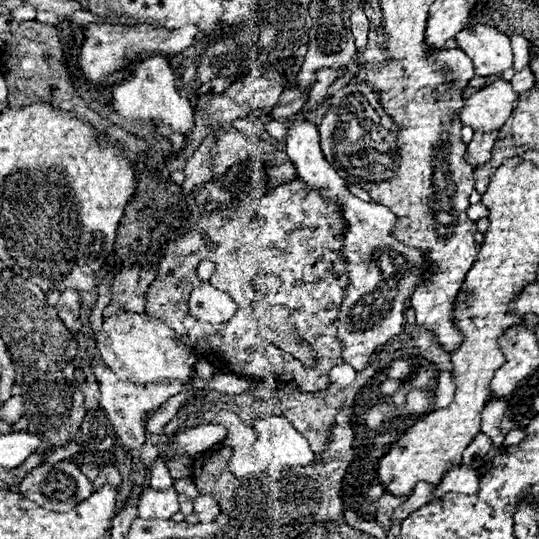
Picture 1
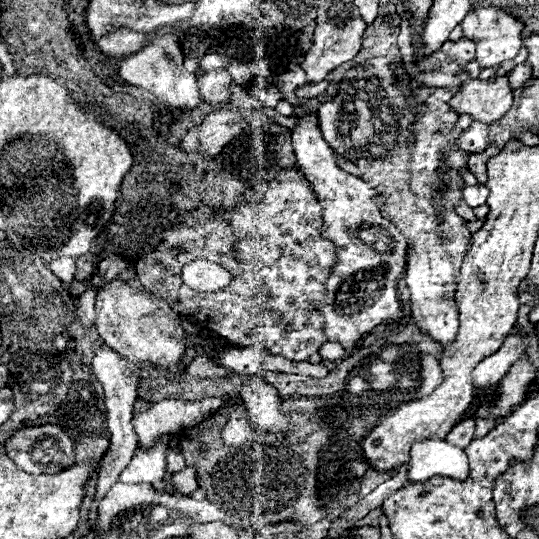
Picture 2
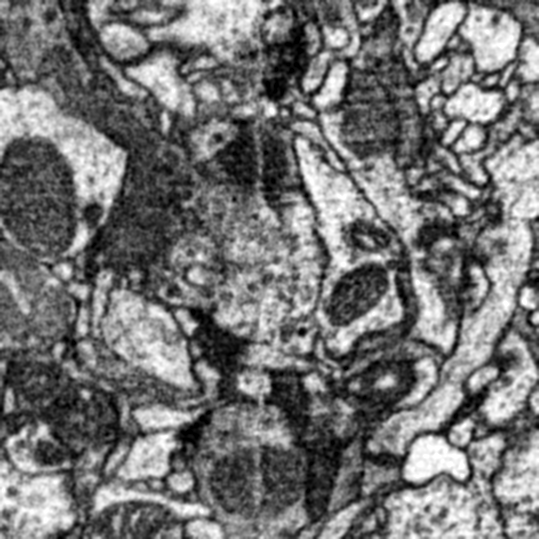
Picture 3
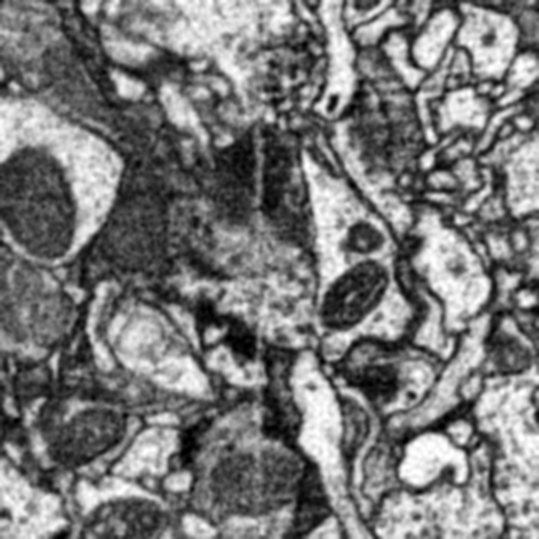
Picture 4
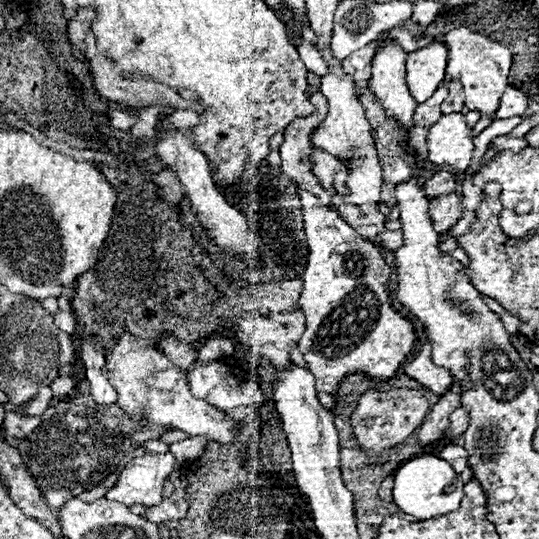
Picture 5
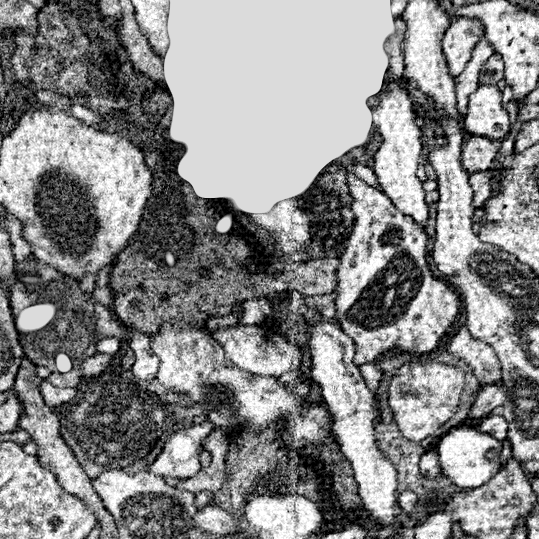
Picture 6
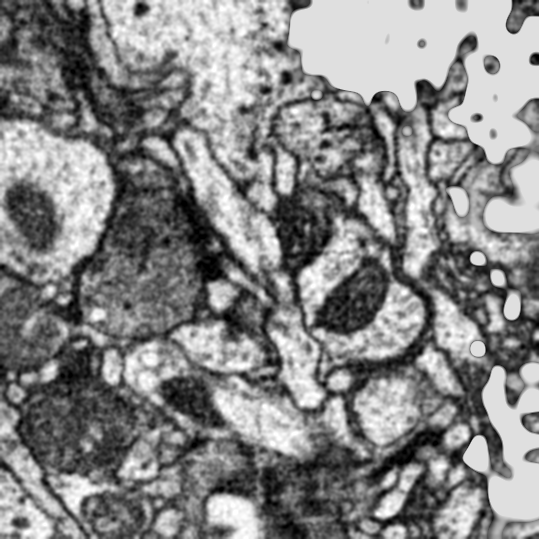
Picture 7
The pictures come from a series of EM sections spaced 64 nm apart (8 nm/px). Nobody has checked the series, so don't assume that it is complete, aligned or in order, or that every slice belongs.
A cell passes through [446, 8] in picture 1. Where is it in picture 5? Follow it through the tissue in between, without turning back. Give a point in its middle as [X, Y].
[426, 68]

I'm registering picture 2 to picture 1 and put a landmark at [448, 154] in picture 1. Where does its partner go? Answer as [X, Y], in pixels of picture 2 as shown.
[450, 137]

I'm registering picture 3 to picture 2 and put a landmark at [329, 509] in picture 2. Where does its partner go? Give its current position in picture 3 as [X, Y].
[329, 509]

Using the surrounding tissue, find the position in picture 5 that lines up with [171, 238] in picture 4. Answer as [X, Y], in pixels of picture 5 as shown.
[165, 265]

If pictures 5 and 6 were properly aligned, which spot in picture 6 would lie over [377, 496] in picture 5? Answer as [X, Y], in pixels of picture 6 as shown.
[418, 465]

